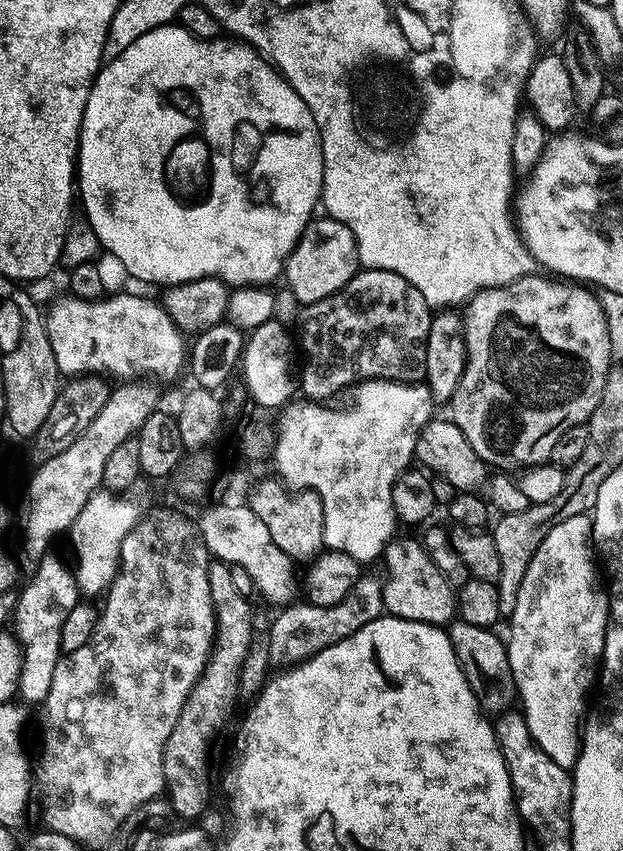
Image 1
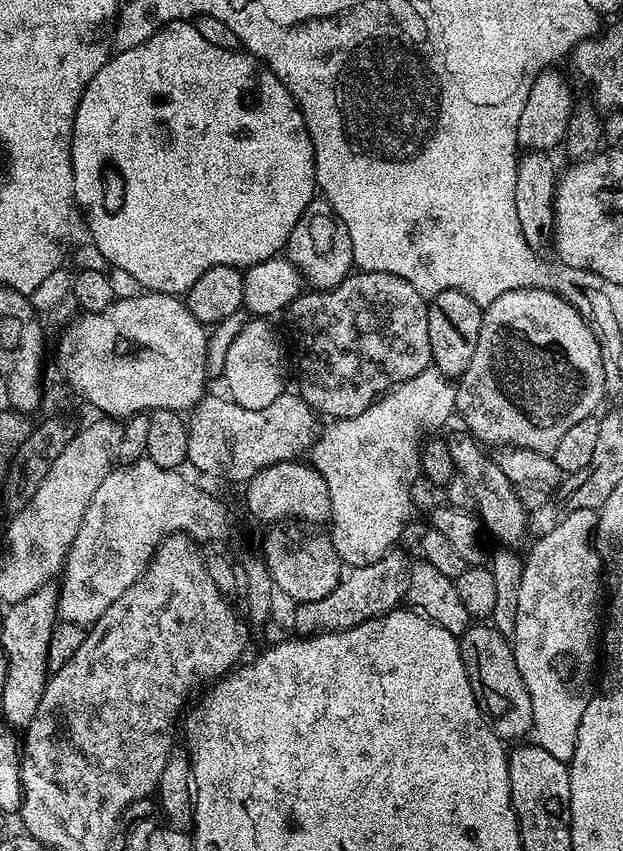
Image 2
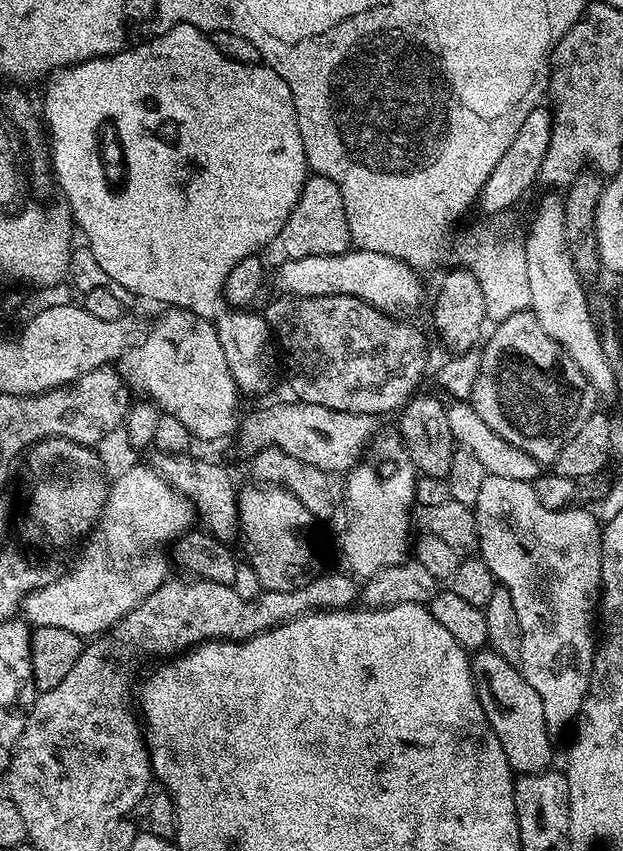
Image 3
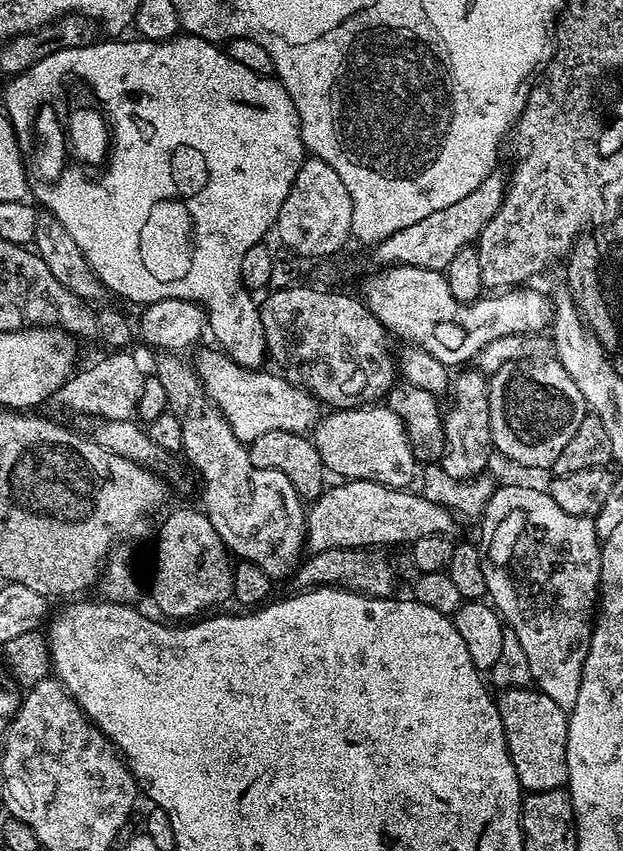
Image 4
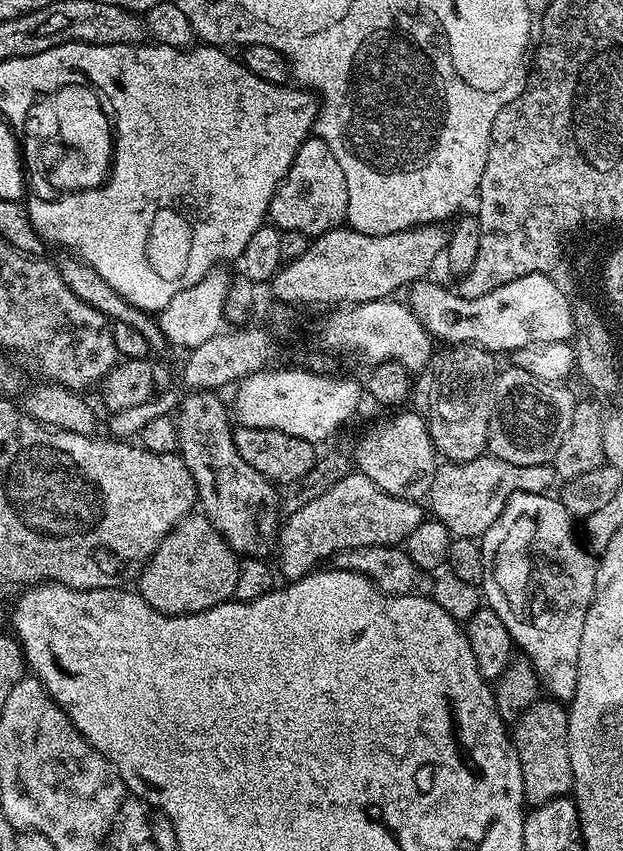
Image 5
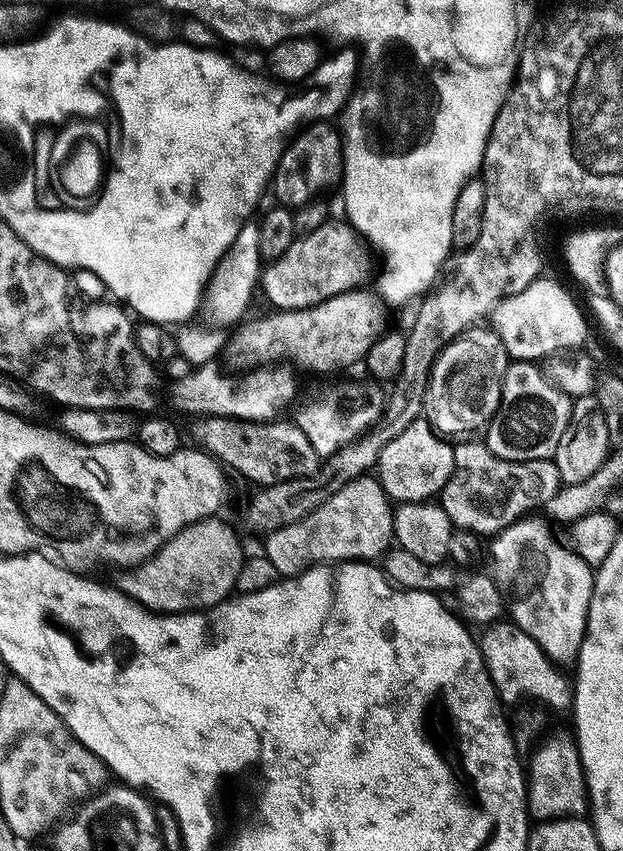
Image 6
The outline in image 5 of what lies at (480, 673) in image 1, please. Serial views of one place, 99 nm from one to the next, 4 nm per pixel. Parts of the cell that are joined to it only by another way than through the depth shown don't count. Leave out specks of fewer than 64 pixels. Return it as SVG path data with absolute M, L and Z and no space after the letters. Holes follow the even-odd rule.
M539 698L517 718L510 735L516 746L516 757L522 766L524 798L529 805L545 804L559 796L568 796L573 791L572 767L570 766L570 746L568 745L568 708L561 701Z

